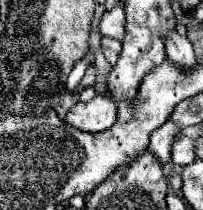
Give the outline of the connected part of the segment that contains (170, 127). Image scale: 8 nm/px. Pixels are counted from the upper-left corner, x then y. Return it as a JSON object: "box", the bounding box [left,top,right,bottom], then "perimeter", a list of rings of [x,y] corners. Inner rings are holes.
{"box":[148,121,180,165],"perimeter":[[[166,121],[162,127],[158,127],[152,135],[150,135],[150,145],[148,145],[148,151],[154,153],[154,157],[166,165],[172,161],[170,157],[170,151],[172,151],[172,143],[174,143],[174,137],[180,133],[180,129],[172,123],[172,121]]]}

